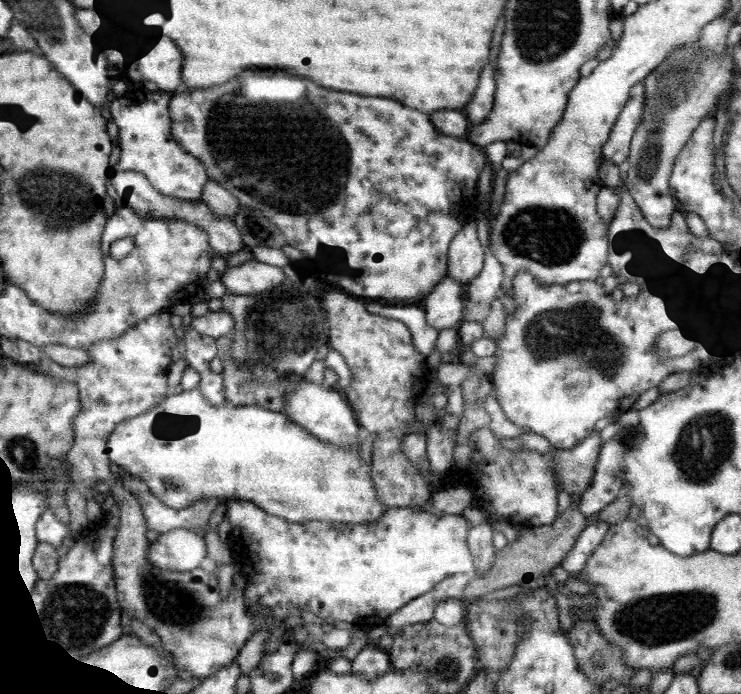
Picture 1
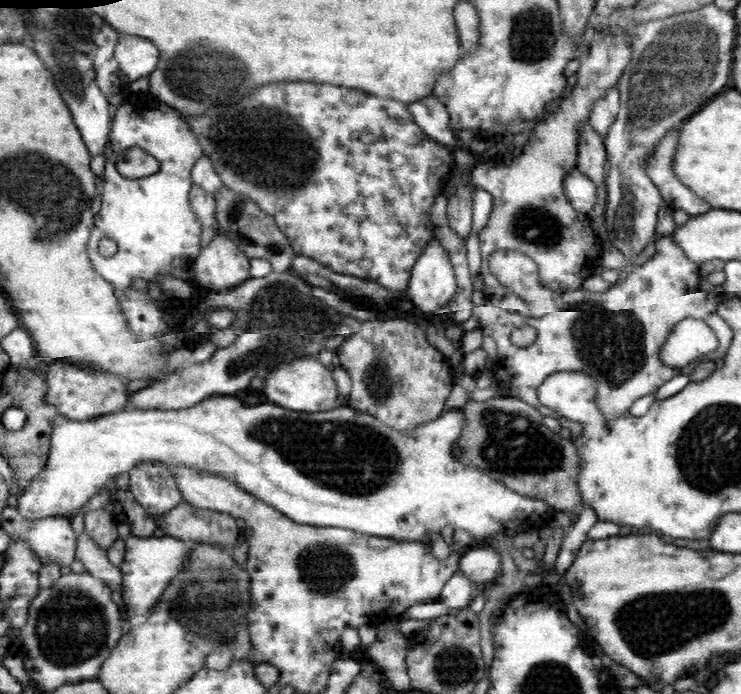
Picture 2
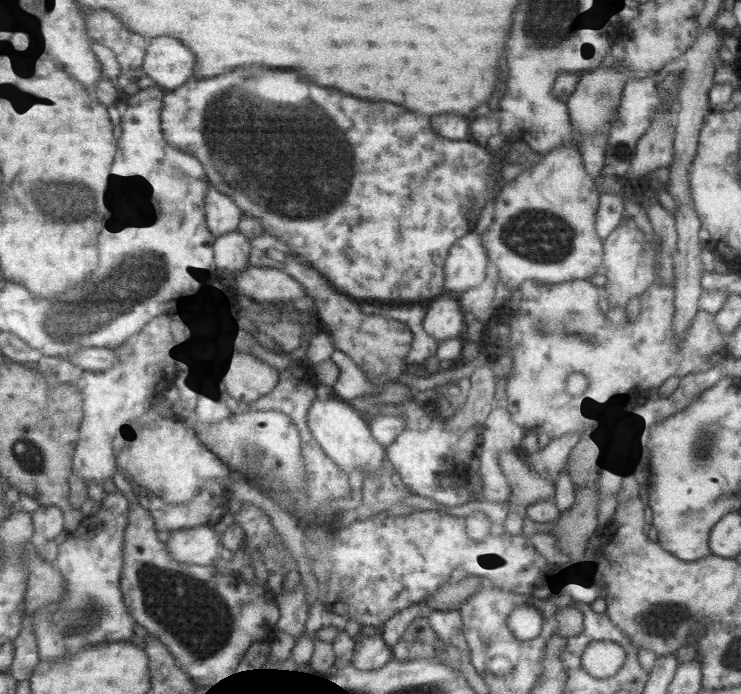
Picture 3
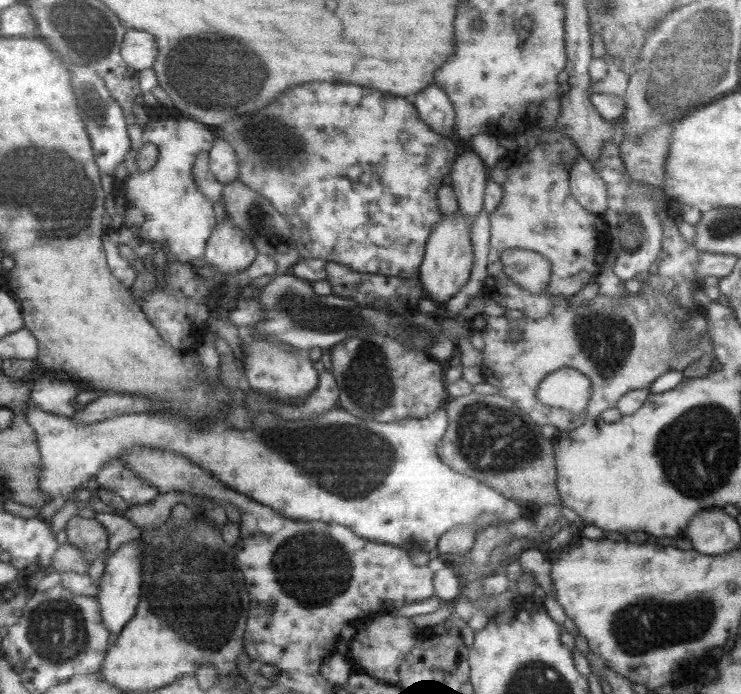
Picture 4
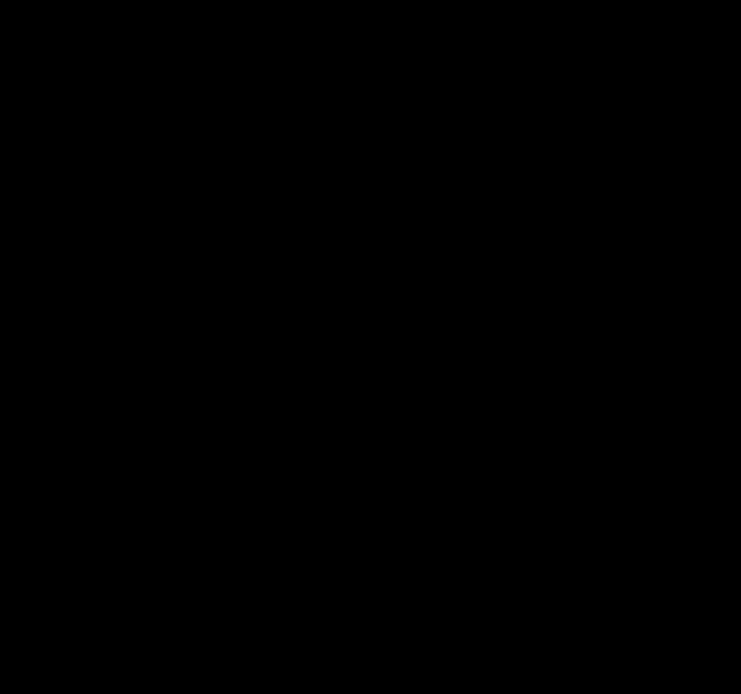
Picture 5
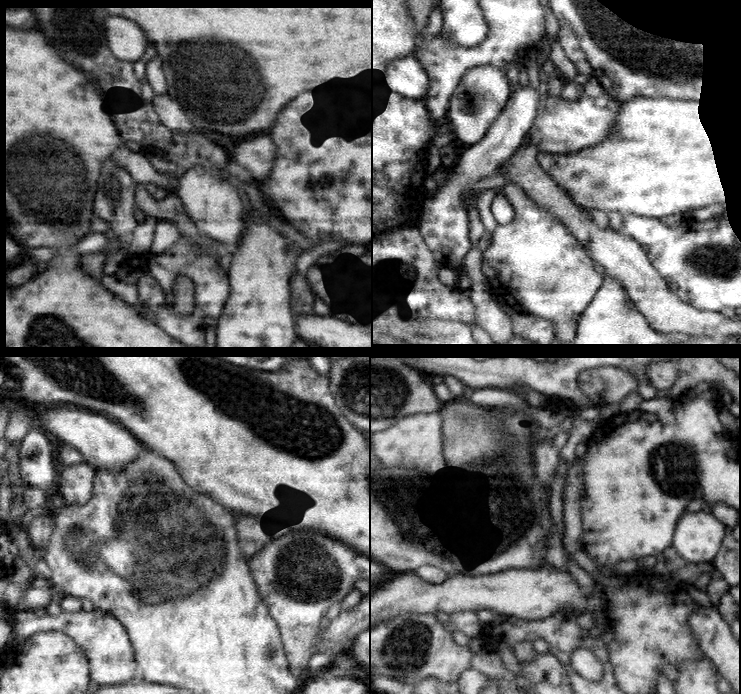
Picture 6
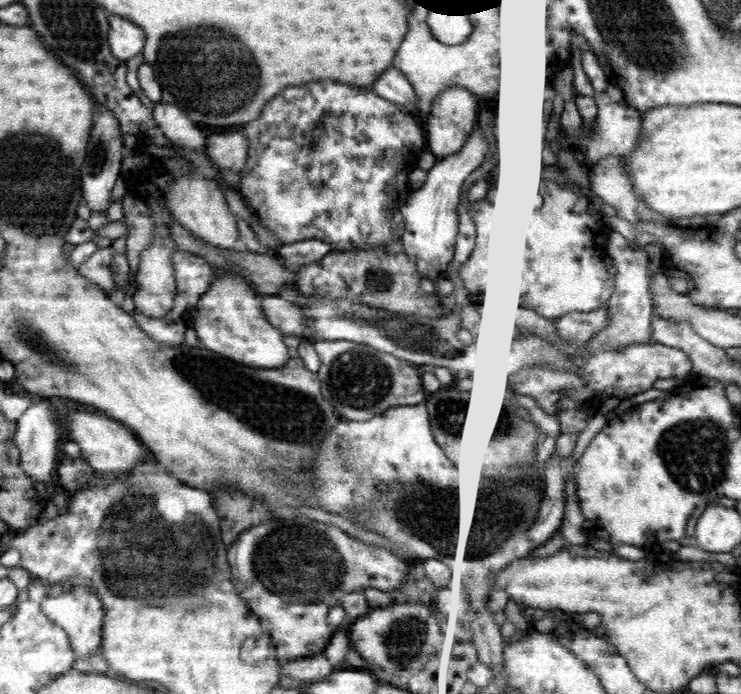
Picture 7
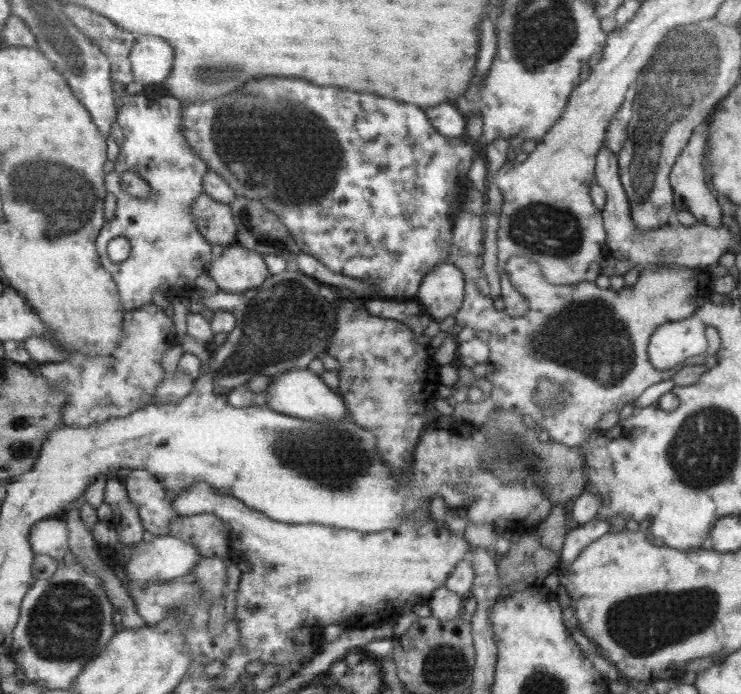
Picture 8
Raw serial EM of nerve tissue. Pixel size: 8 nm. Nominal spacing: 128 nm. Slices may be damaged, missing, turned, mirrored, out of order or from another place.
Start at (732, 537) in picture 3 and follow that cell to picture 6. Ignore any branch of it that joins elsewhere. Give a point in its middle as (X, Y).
(698, 538)

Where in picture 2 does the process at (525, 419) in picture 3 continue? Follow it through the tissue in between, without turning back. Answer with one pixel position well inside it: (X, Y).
(616, 336)

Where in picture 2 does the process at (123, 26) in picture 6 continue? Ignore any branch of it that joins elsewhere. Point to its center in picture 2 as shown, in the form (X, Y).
(138, 59)

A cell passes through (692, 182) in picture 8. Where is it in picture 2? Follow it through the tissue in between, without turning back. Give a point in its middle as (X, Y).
(659, 167)

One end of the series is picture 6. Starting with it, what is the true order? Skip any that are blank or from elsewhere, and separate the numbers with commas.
6, 7, 4, 2, 8, 1, 3

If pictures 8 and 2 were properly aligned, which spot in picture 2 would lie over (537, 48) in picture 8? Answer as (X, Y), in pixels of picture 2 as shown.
(526, 49)

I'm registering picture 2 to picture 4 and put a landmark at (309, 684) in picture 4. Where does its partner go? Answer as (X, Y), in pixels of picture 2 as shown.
(320, 683)

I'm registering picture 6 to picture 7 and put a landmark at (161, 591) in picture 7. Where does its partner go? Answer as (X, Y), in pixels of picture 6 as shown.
(181, 602)

